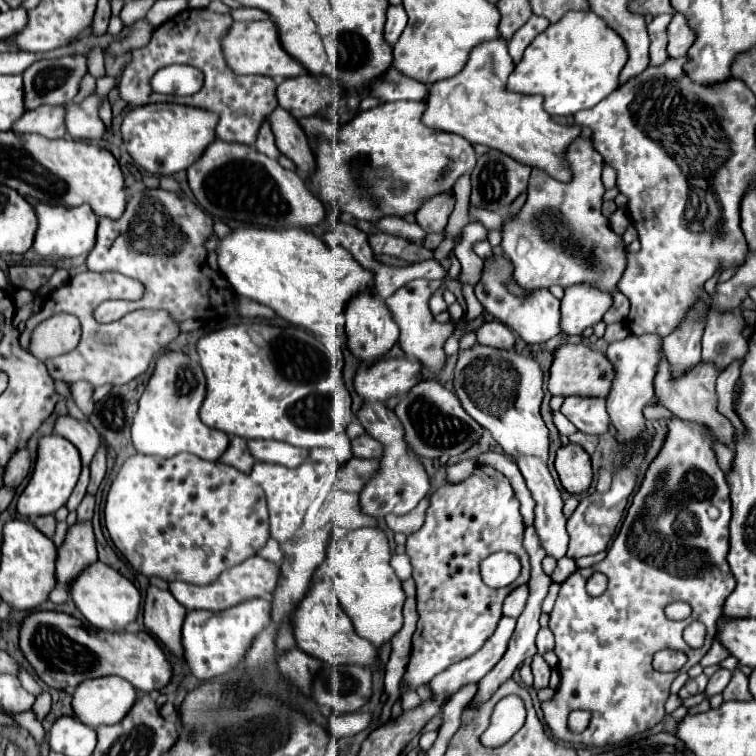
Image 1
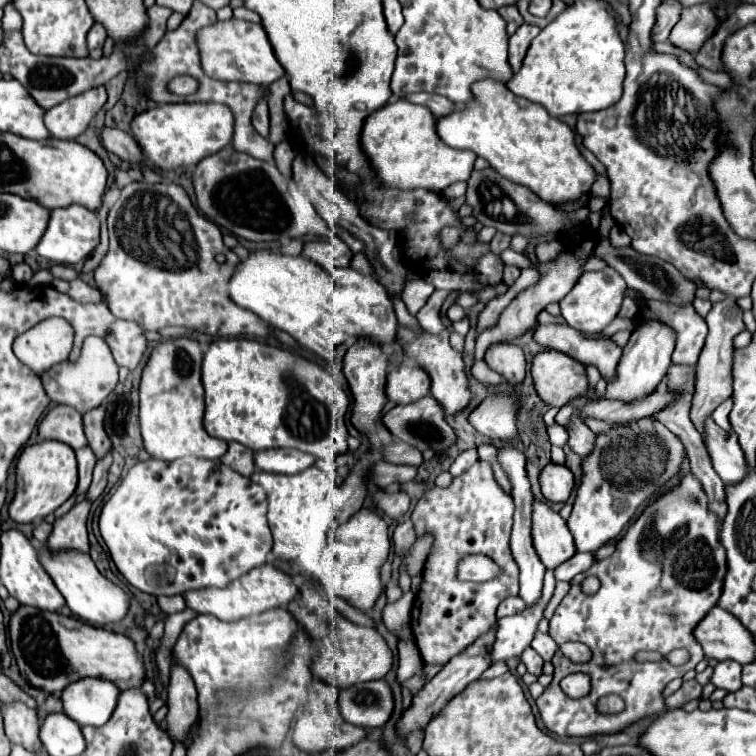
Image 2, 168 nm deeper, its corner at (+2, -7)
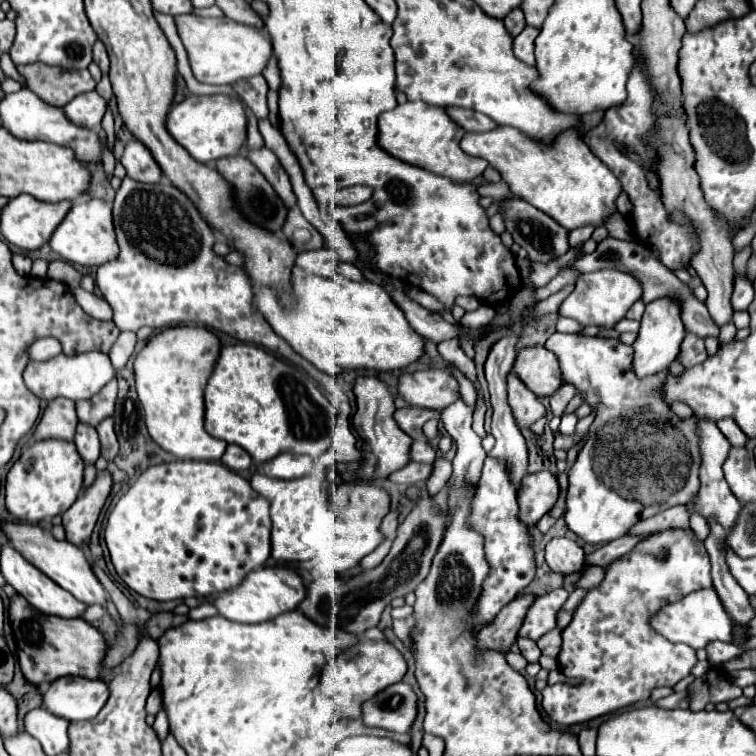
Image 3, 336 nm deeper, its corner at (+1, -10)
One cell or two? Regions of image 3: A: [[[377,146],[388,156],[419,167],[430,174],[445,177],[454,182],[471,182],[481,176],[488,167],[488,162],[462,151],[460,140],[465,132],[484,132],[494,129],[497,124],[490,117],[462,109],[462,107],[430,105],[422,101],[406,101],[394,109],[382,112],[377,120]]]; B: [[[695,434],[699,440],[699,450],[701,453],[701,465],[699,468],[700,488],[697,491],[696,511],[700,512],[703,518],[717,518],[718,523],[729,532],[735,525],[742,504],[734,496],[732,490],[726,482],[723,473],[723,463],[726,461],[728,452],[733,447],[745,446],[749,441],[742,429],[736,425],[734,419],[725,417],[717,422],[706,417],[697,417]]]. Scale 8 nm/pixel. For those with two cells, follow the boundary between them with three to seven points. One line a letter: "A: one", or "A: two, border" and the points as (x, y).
A: two, border (443, 108), (453, 120), (464, 132)
B: two, border (716, 422), (715, 425), (731, 445)

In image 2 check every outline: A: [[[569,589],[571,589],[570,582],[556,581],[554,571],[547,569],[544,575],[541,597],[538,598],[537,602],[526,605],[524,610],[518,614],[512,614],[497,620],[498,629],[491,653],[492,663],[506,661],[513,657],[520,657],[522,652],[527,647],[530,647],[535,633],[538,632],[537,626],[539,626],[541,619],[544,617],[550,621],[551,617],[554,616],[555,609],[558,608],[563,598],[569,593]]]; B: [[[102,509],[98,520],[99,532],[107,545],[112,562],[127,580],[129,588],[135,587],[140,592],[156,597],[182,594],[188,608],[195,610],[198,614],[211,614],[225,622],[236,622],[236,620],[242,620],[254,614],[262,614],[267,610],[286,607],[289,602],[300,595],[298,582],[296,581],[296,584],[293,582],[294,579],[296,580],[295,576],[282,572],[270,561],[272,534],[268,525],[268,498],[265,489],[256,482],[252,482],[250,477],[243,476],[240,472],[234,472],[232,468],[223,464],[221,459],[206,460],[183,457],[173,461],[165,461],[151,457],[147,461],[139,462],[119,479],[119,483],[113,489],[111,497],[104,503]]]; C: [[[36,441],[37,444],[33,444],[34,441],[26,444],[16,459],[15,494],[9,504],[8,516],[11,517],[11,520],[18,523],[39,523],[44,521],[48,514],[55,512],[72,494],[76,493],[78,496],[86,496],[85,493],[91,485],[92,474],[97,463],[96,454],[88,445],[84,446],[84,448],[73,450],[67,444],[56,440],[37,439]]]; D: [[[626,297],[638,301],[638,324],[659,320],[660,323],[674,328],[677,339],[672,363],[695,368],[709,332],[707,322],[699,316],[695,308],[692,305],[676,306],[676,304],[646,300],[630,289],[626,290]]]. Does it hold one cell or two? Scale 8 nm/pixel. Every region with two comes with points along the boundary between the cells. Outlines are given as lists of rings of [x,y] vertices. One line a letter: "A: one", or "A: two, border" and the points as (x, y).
A: two, border (556, 581), (550, 600), (544, 608), (544, 616)
B: two, border (269, 561), (253, 567), (224, 587), (211, 586), (190, 589), (182, 594)
C: two, border (74, 450), (77, 463), (76, 492)
D: one

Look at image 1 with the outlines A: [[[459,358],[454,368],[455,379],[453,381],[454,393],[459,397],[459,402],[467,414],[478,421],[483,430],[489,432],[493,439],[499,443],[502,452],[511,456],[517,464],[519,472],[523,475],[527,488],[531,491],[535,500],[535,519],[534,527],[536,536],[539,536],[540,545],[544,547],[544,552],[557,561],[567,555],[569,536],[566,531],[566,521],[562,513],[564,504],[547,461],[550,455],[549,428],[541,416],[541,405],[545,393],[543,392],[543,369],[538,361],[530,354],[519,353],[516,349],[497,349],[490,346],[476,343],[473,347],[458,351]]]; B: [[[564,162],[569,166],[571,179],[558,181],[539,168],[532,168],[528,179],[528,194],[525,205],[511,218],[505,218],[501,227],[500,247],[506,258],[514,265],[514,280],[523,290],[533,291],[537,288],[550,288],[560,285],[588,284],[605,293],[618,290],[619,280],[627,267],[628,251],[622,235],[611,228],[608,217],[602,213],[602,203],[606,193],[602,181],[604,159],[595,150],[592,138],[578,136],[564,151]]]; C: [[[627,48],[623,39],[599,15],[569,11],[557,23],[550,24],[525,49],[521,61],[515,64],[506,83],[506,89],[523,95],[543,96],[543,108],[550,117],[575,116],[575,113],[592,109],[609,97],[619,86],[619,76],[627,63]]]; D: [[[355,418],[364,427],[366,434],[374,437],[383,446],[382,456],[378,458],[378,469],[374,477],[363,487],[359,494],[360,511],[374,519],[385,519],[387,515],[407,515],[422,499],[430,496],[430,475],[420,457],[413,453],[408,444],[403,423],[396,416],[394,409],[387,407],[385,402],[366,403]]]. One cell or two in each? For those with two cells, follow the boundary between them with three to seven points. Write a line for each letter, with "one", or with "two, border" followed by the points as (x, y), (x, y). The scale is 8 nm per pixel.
A: one
B: one
C: one
D: one

